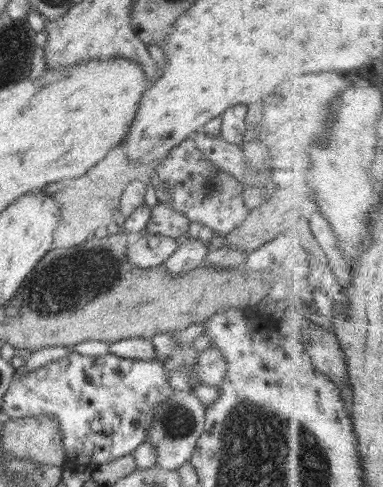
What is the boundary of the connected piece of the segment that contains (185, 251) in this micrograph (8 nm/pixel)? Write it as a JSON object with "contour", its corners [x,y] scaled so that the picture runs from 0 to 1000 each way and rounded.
{"contour":[[[493,489],[457,511],[457,517],[436,530],[426,544],[431,554],[436,554],[436,563],[452,569],[478,565],[530,542],[543,517],[540,497]]]}

